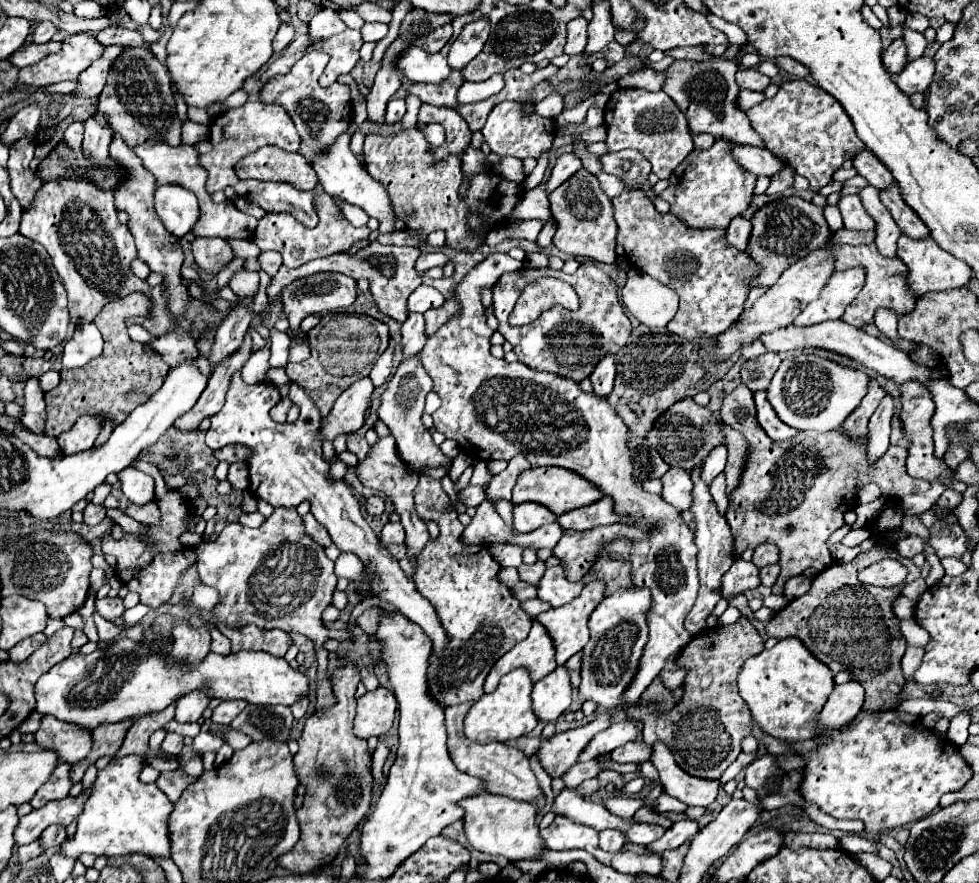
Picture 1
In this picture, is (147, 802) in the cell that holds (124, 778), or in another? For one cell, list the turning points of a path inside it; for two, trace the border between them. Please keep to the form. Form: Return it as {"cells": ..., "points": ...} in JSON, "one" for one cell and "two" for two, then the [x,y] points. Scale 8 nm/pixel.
{"cells":"one","points":[[138,787]]}

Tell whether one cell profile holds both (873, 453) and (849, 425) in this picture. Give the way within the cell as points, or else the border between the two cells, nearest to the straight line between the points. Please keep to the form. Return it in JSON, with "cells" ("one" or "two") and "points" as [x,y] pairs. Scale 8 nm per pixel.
{"cells":"two","points":[[867,436],[868,423],[870,417],[878,408],[878,405],[880,404],[882,397],[885,397],[887,394]]}

